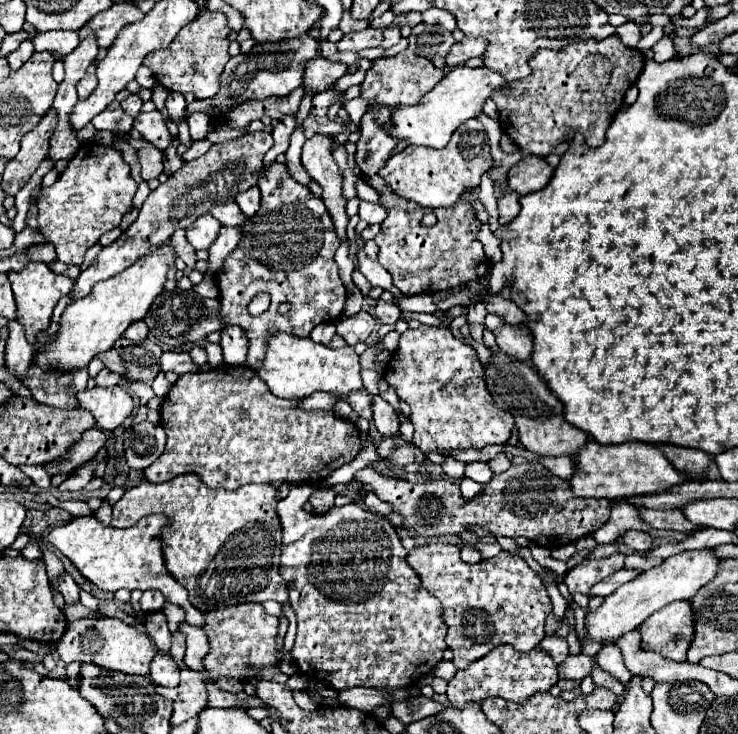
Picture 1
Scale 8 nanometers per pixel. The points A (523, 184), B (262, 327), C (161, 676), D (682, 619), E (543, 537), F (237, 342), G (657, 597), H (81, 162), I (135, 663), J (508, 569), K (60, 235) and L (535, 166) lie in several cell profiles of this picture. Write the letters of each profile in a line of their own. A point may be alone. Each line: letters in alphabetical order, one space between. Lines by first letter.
A L
B
C
D
E
F
G
H K
I
J

